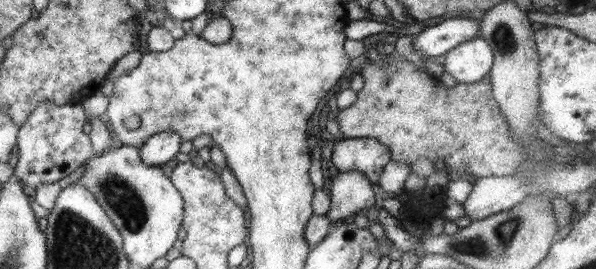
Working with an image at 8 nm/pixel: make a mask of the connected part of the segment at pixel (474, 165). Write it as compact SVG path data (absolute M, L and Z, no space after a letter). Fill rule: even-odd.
M395 51L389 55L390 63L386 63L384 68L378 68L378 65L372 65L372 63L365 63L361 71L361 77L363 78L362 90L357 94L356 100L350 106L345 109L338 111L335 116L335 121L338 124L340 133L342 133L342 138L354 139L354 138L374 138L383 146L389 149L390 158L392 163L406 163L409 166L414 164L418 159L426 157L429 161L433 163L436 160L441 159L444 161L444 167L450 170L454 170L456 175L460 175L462 178L468 179L472 176L474 181L476 178L486 177L486 176L496 176L496 177L506 177L515 174L516 171L524 165L525 161L525 151L523 149L518 149L517 145L510 139L508 132L506 132L506 120L504 116L500 114L498 110L498 104L492 98L492 87L490 82L490 77L486 75L480 81L472 84L460 84L458 83L455 87L446 88L444 87L436 78L430 77L416 69L412 62L406 61L403 57L399 56Z

